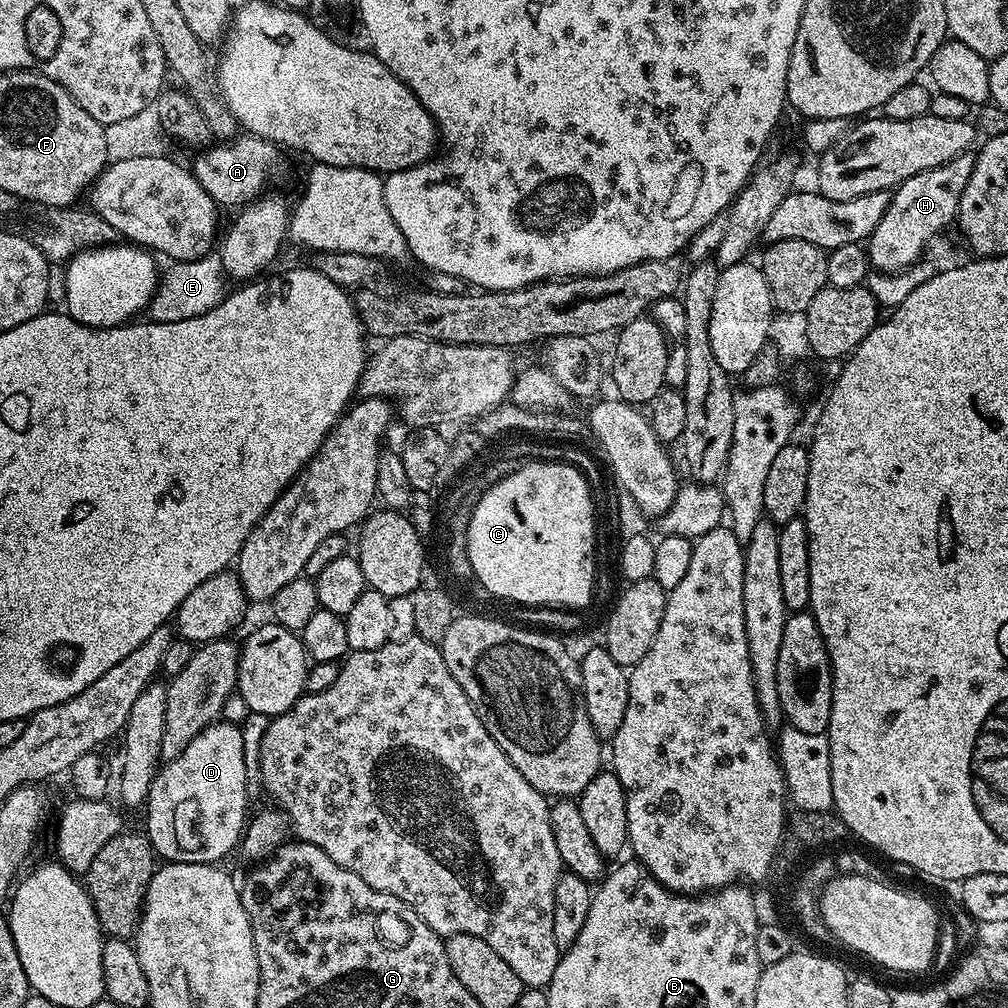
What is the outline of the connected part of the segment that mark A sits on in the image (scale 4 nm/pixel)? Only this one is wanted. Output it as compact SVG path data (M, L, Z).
M244 134L233 139L231 144L232 148L216 146L220 148L214 148L206 153L197 162L195 171L198 173L200 184L217 205L244 206L260 200L265 195L264 187L267 186L268 180L278 179L287 170L288 164L284 161L285 153L277 145L270 140L261 140L259 136Z

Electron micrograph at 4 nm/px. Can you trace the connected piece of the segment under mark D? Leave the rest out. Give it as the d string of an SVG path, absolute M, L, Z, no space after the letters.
M224 723L206 726L178 758L157 771L152 782L146 801L146 835L152 851L165 861L216 864L241 843L244 811L248 808L248 764L244 761L243 734Z

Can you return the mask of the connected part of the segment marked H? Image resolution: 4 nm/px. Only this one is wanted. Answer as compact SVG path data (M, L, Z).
M969 150L942 166L932 167L904 180L893 191L886 214L869 237L866 246L869 263L879 271L898 271L917 261L926 242L957 217L962 191L974 165L976 155Z

